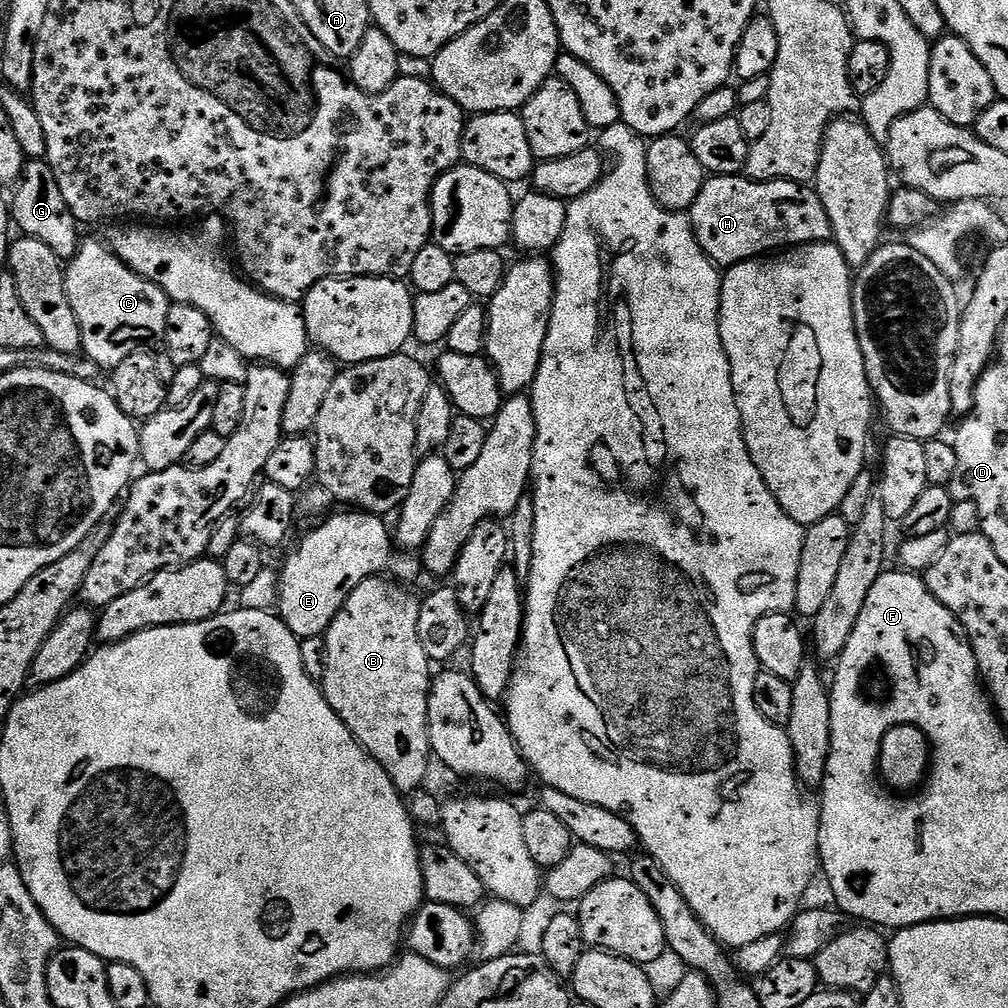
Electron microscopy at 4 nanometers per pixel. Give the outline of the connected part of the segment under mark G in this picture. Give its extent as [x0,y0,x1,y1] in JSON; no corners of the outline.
[10,159,82,262]

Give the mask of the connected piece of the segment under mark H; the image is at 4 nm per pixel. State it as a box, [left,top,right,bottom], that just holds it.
[690,174,832,270]

